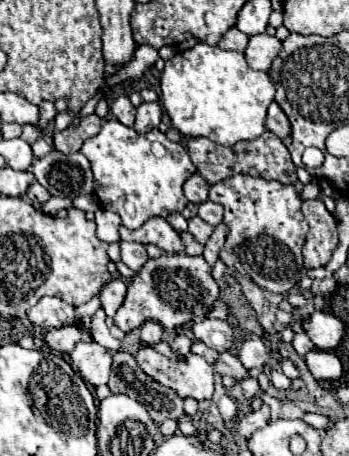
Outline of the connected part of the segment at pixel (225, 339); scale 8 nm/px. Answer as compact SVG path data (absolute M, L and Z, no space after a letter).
M202 319L192 325L194 337L218 353L230 351L234 347L234 331L228 321L222 319Z

